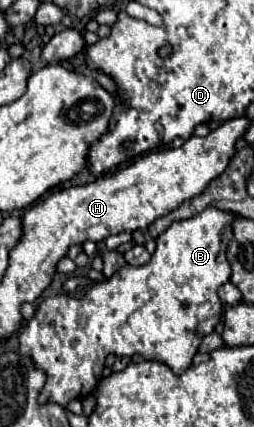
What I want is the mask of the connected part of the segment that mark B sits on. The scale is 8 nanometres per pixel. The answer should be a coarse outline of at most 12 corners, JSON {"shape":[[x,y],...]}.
{"shape":[[232,212],[172,222],[148,264],[44,298],[18,338],[38,402],[108,354],[174,374],[222,316]]}

